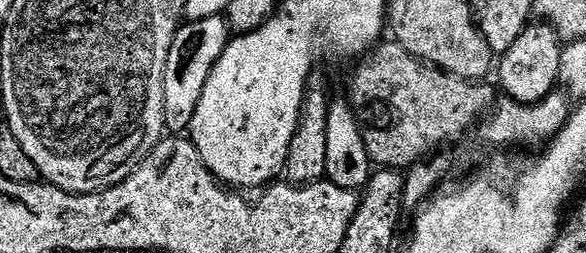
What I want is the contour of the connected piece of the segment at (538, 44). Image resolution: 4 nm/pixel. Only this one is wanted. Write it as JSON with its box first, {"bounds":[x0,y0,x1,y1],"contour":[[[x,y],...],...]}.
{"bounds":[498,23,564,105],"contour":[[[529,23],[525,27],[525,31],[521,31],[521,35],[517,35],[513,47],[509,47],[509,51],[505,51],[498,58],[498,88],[517,103],[532,105],[541,99],[545,99],[545,95],[556,92],[559,85],[563,51],[564,46],[561,44],[557,31],[552,25]]]}

